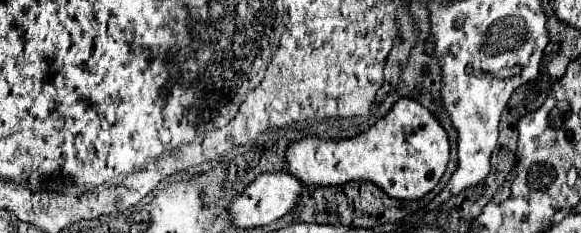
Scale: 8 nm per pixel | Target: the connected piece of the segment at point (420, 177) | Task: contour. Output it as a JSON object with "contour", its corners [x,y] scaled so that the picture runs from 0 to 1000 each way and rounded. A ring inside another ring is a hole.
{"contour":[[[687,421],[663,506],[656,506],[632,567],[597,601],[563,601],[549,584],[528,584],[501,618],[491,652],[491,730],[522,781],[522,798],[587,798],[608,773],[635,773],[659,807],[673,850],[718,858],[742,824],[766,738],[773,687],[773,601],[749,498],[707,421]]]}

